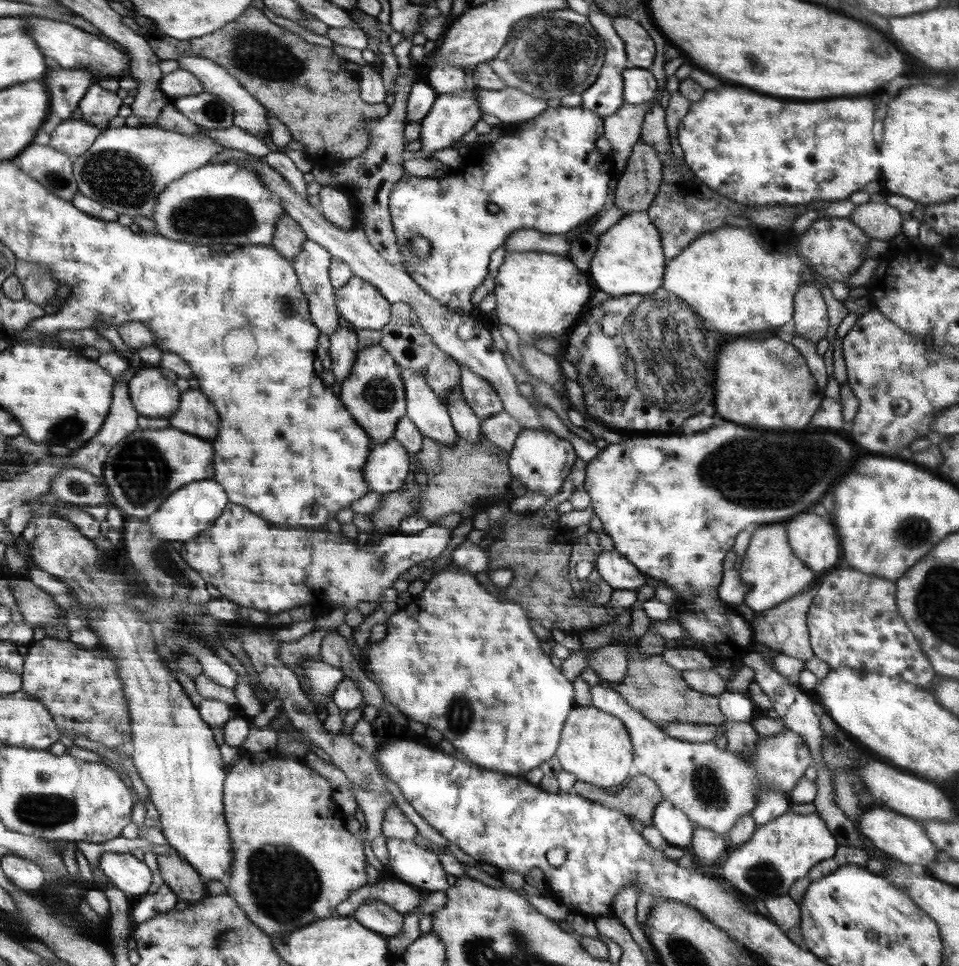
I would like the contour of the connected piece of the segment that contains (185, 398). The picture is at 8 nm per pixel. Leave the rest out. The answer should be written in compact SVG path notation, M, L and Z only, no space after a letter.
M190 388L182 393L179 410L169 420L172 428L201 437L202 440L213 443L220 430L220 416L216 406L208 402L205 393L199 389Z

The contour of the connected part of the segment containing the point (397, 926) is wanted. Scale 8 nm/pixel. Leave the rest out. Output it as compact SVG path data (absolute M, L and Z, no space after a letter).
M377 900L360 905L353 917L366 928L385 938L400 934L404 928L403 914Z

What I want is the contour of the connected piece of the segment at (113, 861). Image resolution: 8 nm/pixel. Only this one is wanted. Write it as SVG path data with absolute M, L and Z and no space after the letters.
M104 851L101 868L133 900L148 893L152 884L152 871L132 853Z

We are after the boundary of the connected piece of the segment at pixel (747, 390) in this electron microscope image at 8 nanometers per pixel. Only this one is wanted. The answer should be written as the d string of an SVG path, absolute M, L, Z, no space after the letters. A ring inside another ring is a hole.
M776 334L766 340L738 340L726 344L718 354L716 376L718 414L724 421L760 431L786 433L806 428L826 396L826 387L819 387L801 352ZM781 360L791 360L792 367L786 367Z

